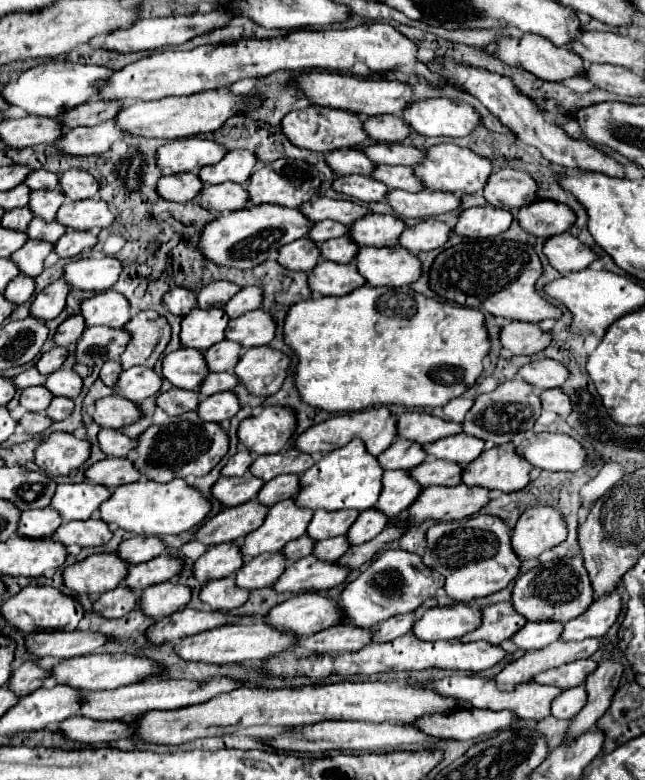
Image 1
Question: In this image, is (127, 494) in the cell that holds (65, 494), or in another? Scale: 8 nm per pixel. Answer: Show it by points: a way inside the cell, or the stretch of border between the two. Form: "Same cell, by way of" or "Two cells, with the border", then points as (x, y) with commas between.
Two cells, with the border (97, 513), (100, 508), (100, 505), (102, 505), (104, 501), (110, 499), (110, 497), (112, 496), (112, 491)

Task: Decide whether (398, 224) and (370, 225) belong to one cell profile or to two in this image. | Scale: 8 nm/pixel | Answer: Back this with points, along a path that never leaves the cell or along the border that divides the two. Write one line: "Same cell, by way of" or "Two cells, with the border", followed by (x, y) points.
Same cell, by way of (397, 226), (375, 219)

